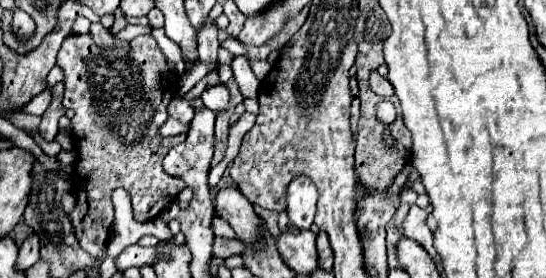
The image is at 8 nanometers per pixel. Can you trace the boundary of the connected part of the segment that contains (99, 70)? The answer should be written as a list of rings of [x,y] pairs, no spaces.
[[[69,34],[57,54],[57,66],[65,72],[63,84],[65,84],[65,94],[63,94],[63,106],[71,108],[75,116],[71,118],[73,134],[75,134],[75,146],[79,150],[79,162],[75,164],[75,178],[73,178],[73,192],[77,196],[77,208],[69,214],[75,234],[81,242],[81,246],[93,256],[93,258],[103,258],[105,256],[105,242],[109,238],[111,222],[113,222],[113,204],[111,204],[111,192],[115,188],[125,188],[131,196],[133,202],[133,216],[137,222],[151,220],[159,216],[167,202],[173,200],[183,188],[183,180],[165,174],[161,162],[165,154],[177,146],[179,142],[185,140],[185,134],[177,136],[167,136],[161,138],[157,134],[157,128],[165,122],[167,118],[167,104],[175,96],[177,86],[177,76],[169,72],[165,56],[161,48],[157,46],[153,36],[137,36],[131,42],[131,56],[125,52],[115,52],[113,58],[109,54],[103,54],[101,48],[95,46],[93,38],[89,34]]]

